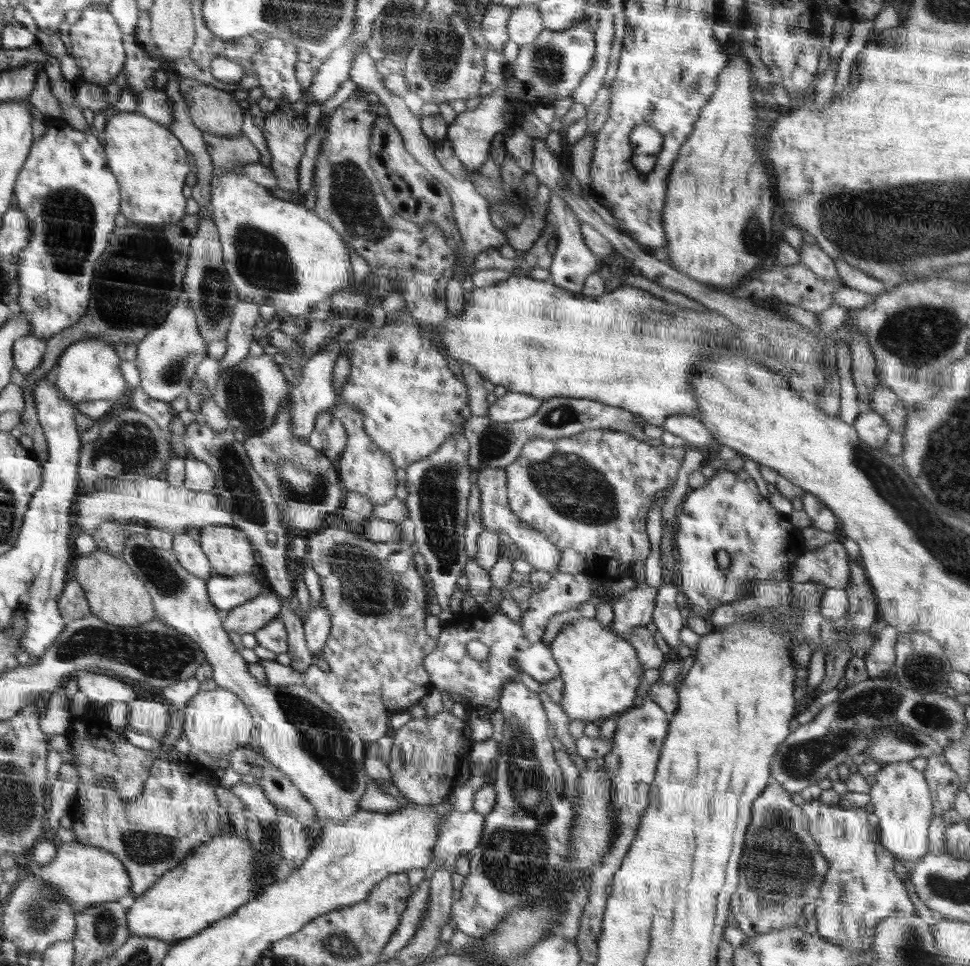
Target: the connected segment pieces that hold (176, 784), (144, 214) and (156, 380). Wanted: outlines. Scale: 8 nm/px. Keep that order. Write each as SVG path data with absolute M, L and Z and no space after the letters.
M158 758L152 763L144 792L133 800L125 801L116 790L104 785L80 788L73 811L75 819L70 828L75 834L75 842L108 850L117 855L131 878L130 893L134 897L141 897L161 876L164 876L164 872L176 868L182 859L189 856L190 851L205 843L210 837L218 833L227 833L234 827L228 818L228 811L219 805L211 782L218 783L218 780L212 770L208 774L208 767L204 772L204 765L199 765L196 770L195 761L172 763Z
M120 112L116 115L107 119L107 123L105 129L103 130L103 138L105 143L105 154L106 159L108 160L108 164L110 170L117 177L117 183L121 186L120 189L120 198L121 198L121 211L124 216L126 216L129 224L146 224L146 225L172 225L179 221L179 219L184 218L185 206L186 206L186 197L184 197L184 192L182 188L184 188L187 174L191 171L190 165L192 164L190 154L182 147L180 141L168 130L164 125L158 124L153 120L150 120L146 115L138 112Z
M181 290L176 302L164 322L156 325L154 330L137 344L137 356L134 359L140 373L139 388L150 398L169 404L184 395L196 375L197 367L207 356L204 339L198 332L196 317L184 290Z

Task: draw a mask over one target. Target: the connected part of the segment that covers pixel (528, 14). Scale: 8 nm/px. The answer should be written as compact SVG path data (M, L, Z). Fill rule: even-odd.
M522 6L511 10L508 19L508 38L518 47L532 44L544 30L542 15L536 6Z

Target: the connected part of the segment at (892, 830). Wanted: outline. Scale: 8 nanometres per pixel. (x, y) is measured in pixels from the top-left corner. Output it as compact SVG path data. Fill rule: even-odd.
M900 761L887 763L872 777L876 778L876 781L869 794L874 814L879 818L879 842L895 858L907 860L909 863L916 862L929 852L929 826L934 817L931 794L923 772L912 767L908 761Z

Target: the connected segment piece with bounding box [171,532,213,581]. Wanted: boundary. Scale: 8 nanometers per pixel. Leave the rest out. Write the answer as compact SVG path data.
M185 532L173 536L172 545L171 551L174 552L180 566L188 573L206 581L212 578L213 571L208 558L196 540L188 537Z

